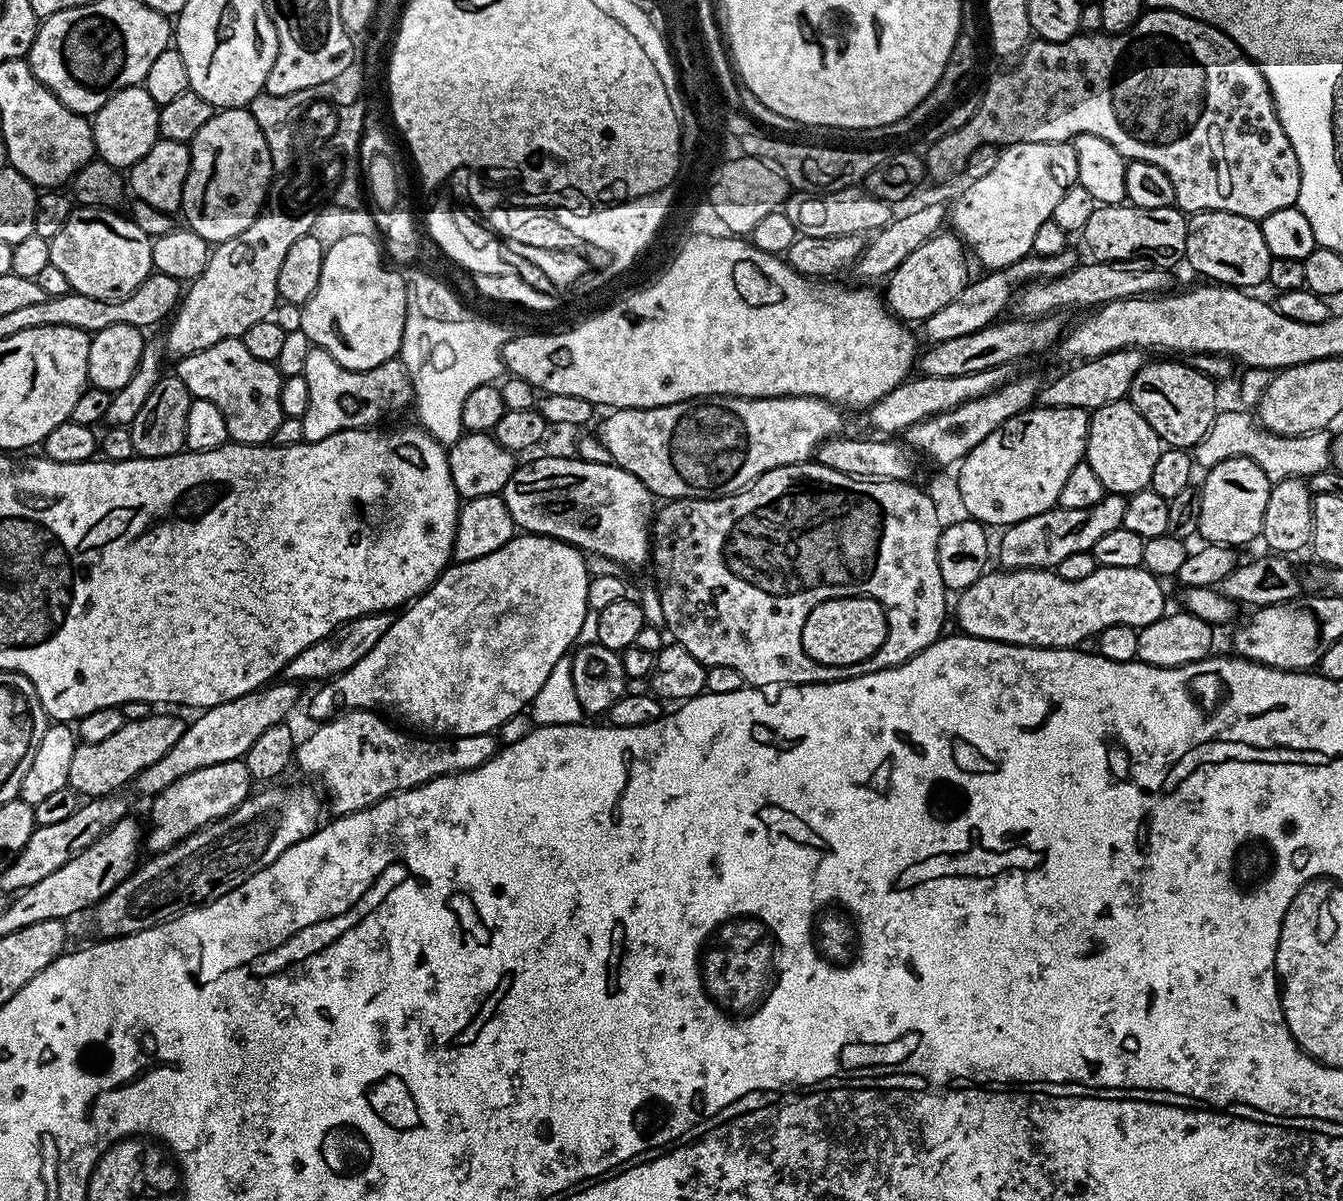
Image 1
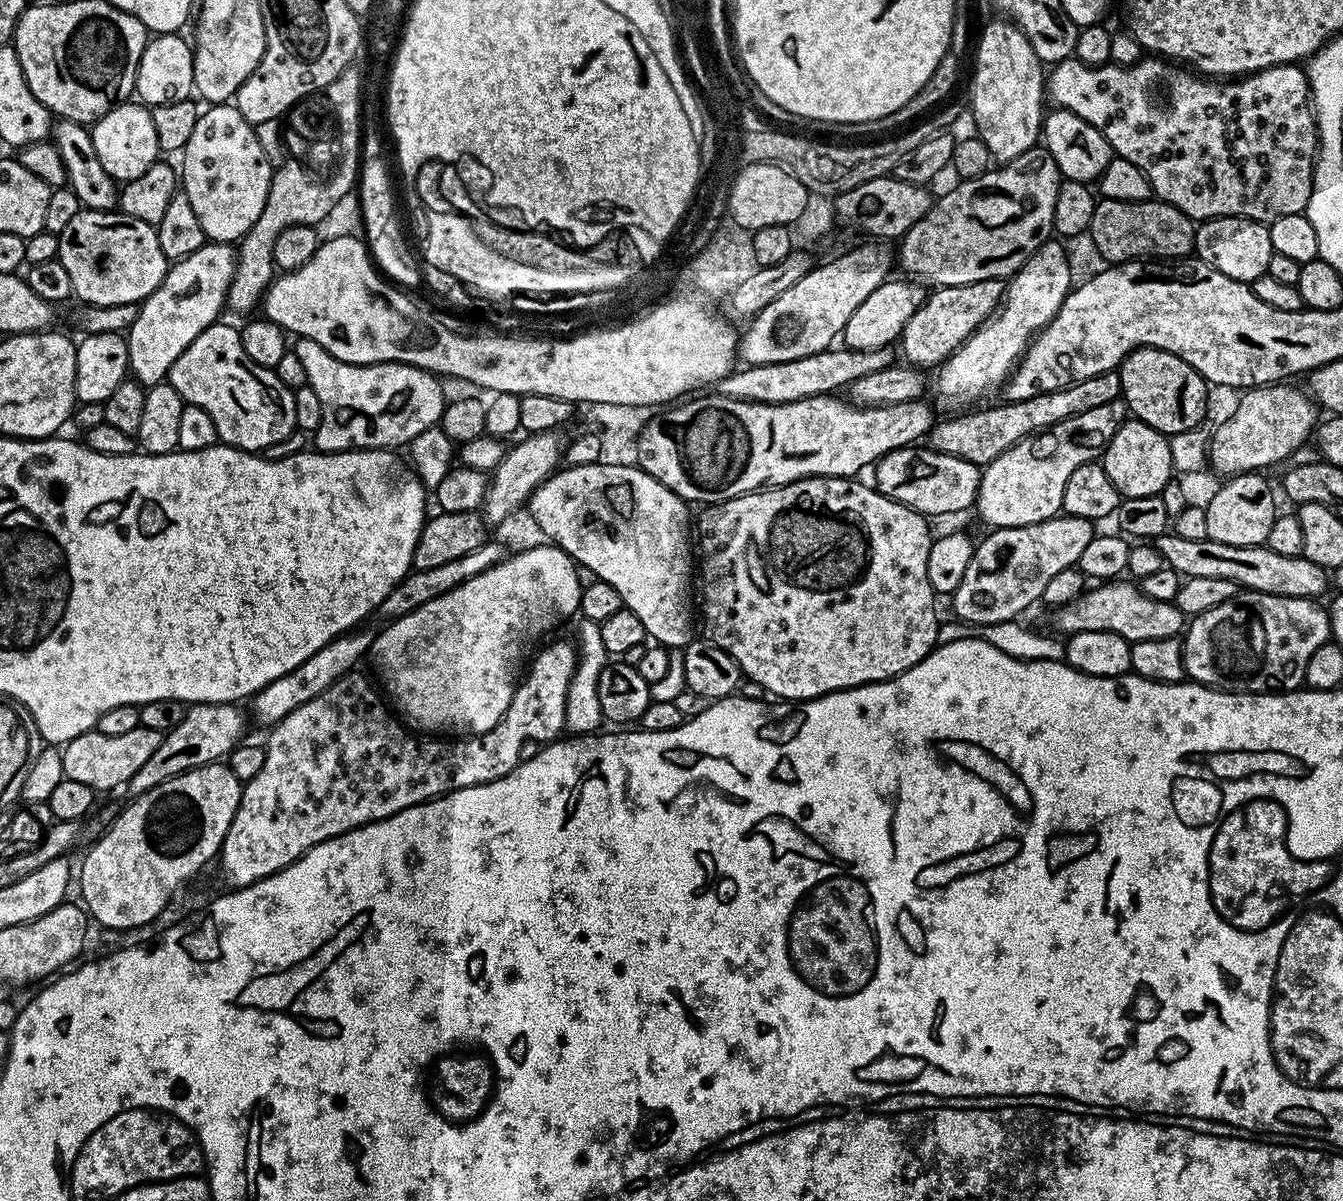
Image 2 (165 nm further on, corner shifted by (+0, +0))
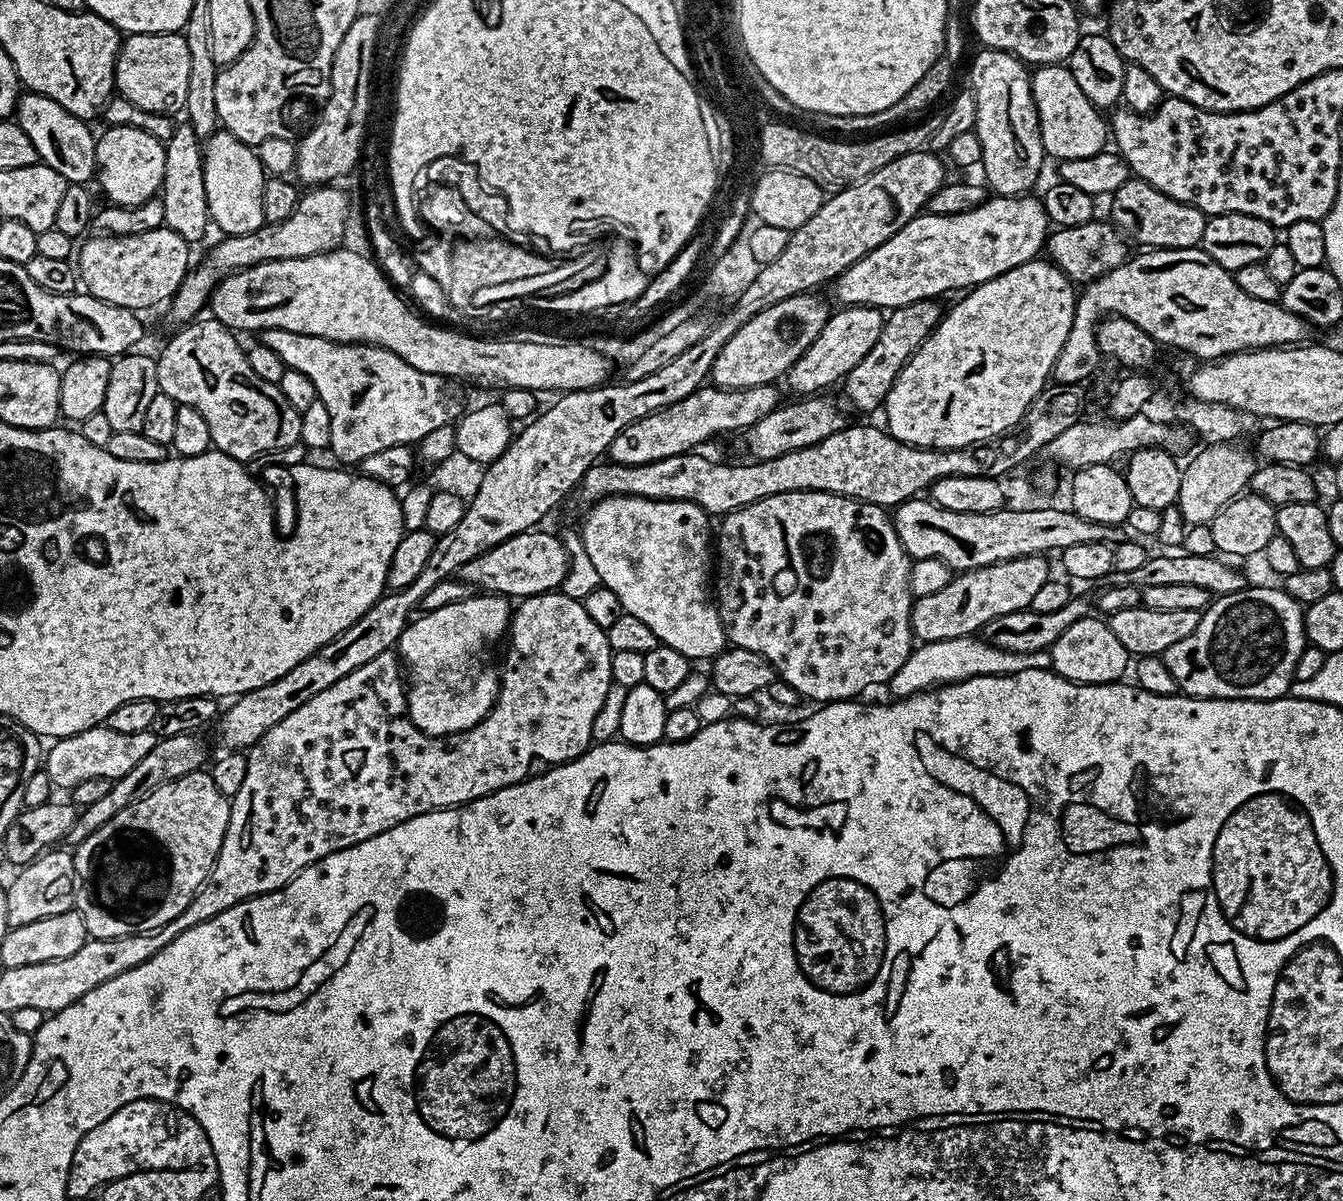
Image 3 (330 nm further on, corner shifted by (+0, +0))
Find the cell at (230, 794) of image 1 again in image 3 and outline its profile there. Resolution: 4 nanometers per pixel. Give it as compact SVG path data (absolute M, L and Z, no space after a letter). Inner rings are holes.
M211 771L191 772L174 782L158 786L141 800L126 806L126 810L118 810L106 826L94 830L90 838L75 845L72 861L76 867L78 887L74 908L82 914L89 937L101 940L153 932L178 918L178 914L190 906L197 892L204 887L212 867L216 865L216 855L224 841L231 809L229 797L214 786Z

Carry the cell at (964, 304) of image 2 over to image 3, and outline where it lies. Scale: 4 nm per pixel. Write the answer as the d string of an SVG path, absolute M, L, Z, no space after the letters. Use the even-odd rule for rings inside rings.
M939 299L919 300L910 302L906 306L893 308L885 315L882 334L878 334L873 348L868 351L866 358L862 358L862 362L858 362L858 366L854 366L854 370L848 372L842 381L845 401L848 399L860 412L872 412L875 408L877 411L883 405L898 374L906 366L906 362L940 325L942 315L940 303Z

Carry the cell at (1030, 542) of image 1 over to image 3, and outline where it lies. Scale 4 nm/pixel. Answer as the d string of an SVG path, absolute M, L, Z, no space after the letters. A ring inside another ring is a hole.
M1043 555L1023 556L1006 562L998 562L990 566L975 568L969 572L953 575L952 580L938 594L930 594L930 598L916 600L912 605L912 634L917 641L945 640L946 638L962 638L979 633L994 618L1002 614L1014 614L1031 609L1034 594L1050 578L1048 564Z

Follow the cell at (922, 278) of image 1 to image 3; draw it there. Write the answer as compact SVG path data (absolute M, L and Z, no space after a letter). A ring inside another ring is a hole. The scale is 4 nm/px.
M853 304L839 310L841 312L833 311L829 315L826 326L822 326L822 334L818 334L818 338L810 342L806 354L802 354L802 358L798 358L798 362L790 366L786 381L788 380L789 390L796 392L792 394L820 394L831 389L828 388L831 384L839 385L848 372L854 370L854 366L862 362L862 358L866 358L878 334L882 334L885 313L881 309Z

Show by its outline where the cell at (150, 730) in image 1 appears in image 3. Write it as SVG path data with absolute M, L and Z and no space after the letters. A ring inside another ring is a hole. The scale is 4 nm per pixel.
M97 726L73 736L59 737L49 752L47 749L42 768L57 789L71 790L78 786L78 782L86 782L86 778L106 778L114 781L122 778L122 774L127 774L129 770L134 770L134 766L142 762L142 757L154 750L157 739L151 730L138 734L121 734L119 730Z

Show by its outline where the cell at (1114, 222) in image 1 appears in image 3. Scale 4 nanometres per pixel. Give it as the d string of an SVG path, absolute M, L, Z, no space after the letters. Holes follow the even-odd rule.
M1129 178L1110 196L1112 201L1111 223L1117 232L1133 244L1144 244L1145 249L1195 248L1203 245L1204 231L1209 217L1192 204L1183 204L1150 186L1150 182Z

